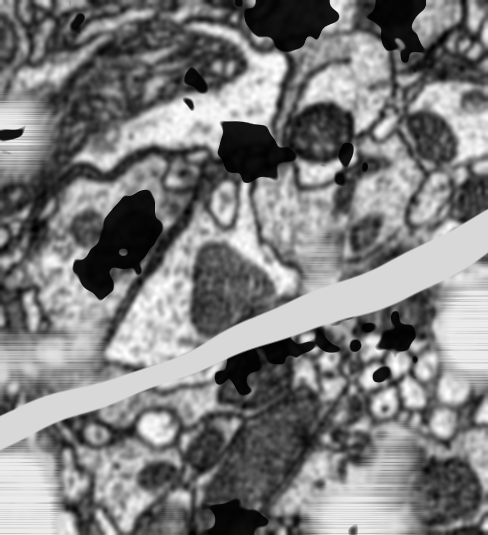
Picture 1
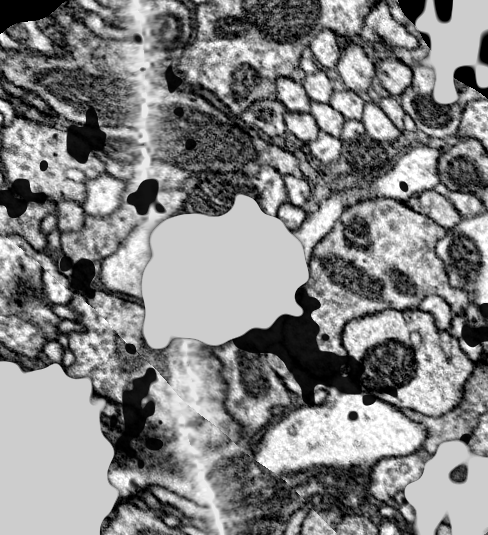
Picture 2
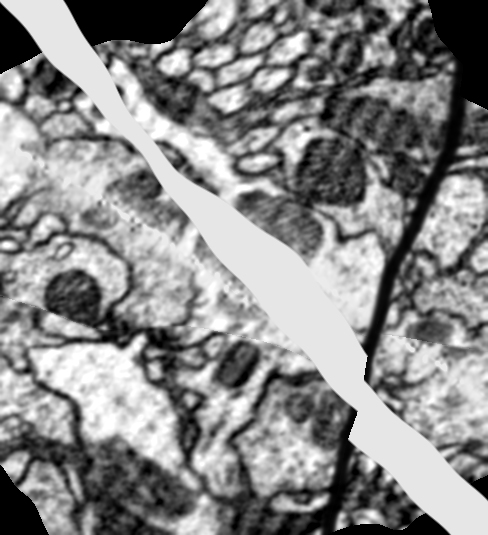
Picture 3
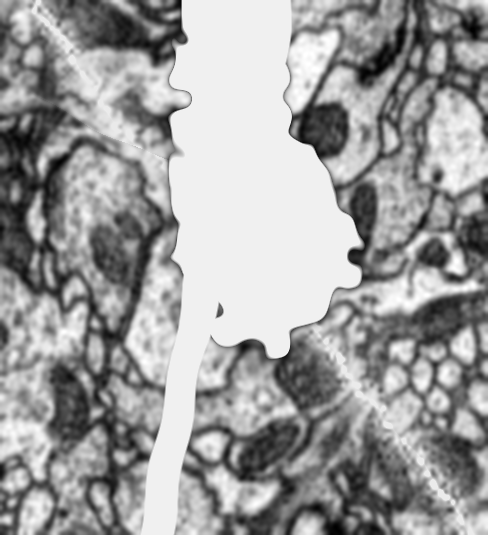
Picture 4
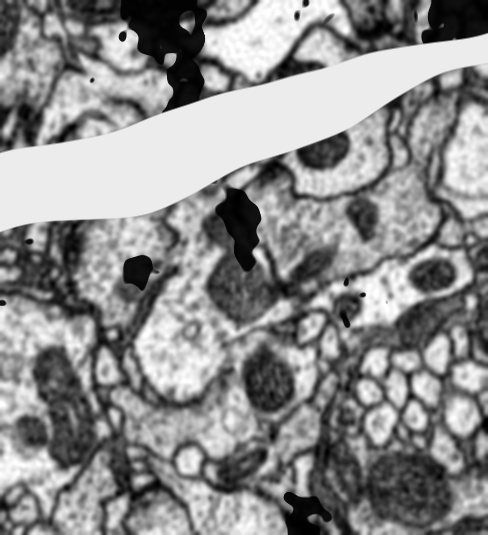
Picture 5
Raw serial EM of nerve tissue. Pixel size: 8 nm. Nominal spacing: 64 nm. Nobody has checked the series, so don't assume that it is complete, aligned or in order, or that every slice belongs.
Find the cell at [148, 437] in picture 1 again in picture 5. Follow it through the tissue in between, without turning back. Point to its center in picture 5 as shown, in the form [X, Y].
[189, 462]

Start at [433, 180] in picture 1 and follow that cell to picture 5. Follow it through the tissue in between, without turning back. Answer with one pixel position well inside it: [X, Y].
[450, 235]

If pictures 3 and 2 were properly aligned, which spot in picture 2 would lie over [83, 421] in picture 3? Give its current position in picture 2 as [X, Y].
[356, 469]

